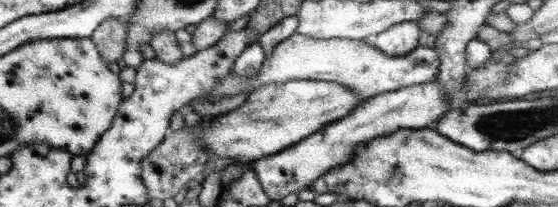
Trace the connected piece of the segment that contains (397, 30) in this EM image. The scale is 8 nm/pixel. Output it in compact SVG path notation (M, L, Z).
M400 22L379 33L375 38L375 47L389 56L407 55L419 45L419 34L417 22Z

